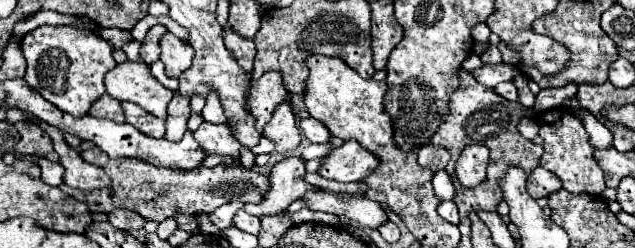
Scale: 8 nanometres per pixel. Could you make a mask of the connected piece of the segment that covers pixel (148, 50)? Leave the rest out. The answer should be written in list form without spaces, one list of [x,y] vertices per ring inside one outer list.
[[[156,24],[148,30],[148,34],[142,42],[142,48],[140,48],[140,56],[146,64],[152,64],[152,62],[158,60],[158,56],[160,56],[160,36],[164,36],[164,32],[168,32],[168,30],[162,24]]]

